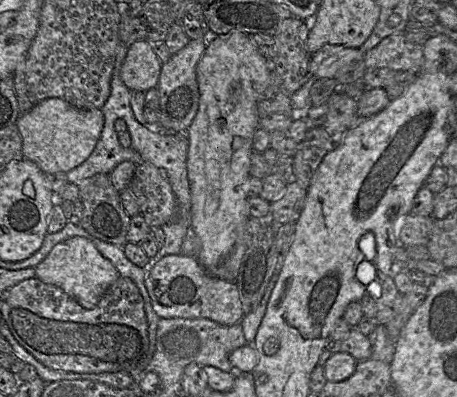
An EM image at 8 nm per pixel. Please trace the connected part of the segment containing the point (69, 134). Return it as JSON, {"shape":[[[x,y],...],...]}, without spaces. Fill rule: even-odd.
{"shape":[[[46,98],[24,114],[20,114],[16,125],[22,138],[22,153],[33,161],[44,173],[67,173],[83,163],[92,153],[104,124],[103,113],[97,108],[76,108],[61,98]]]}

